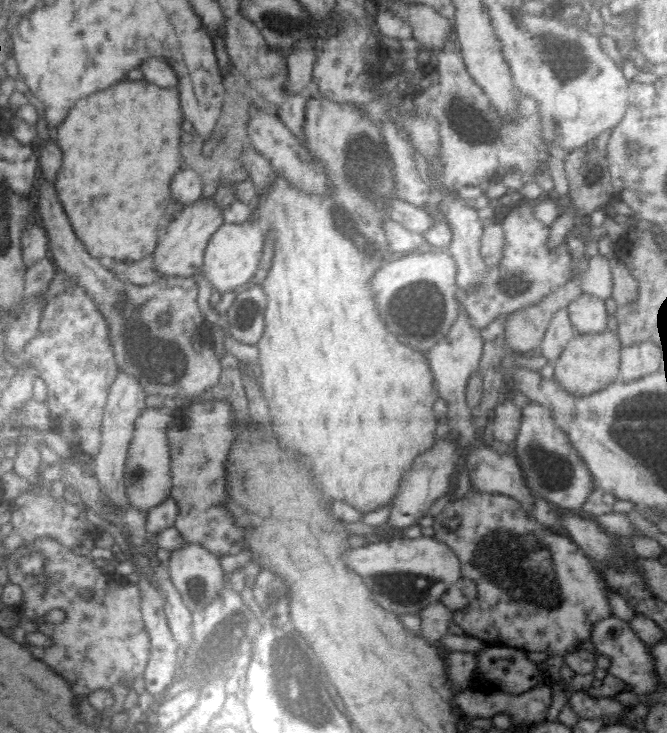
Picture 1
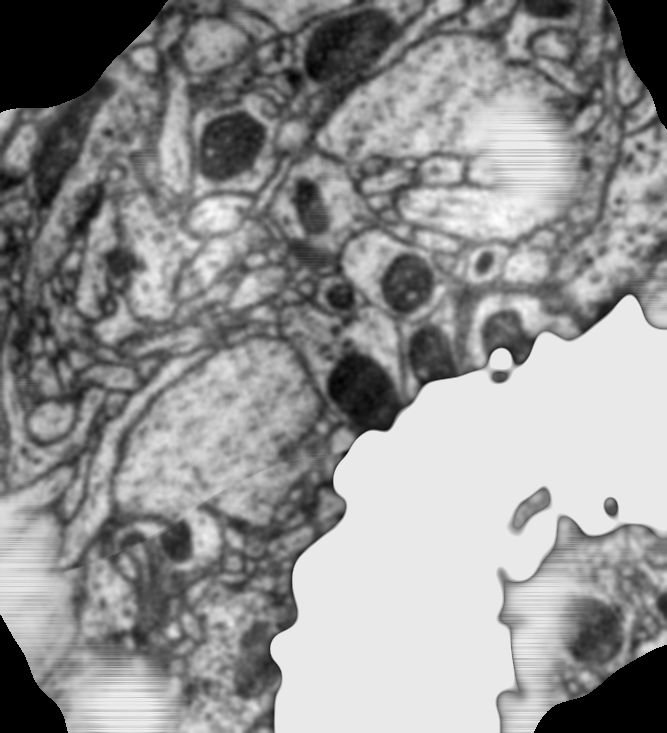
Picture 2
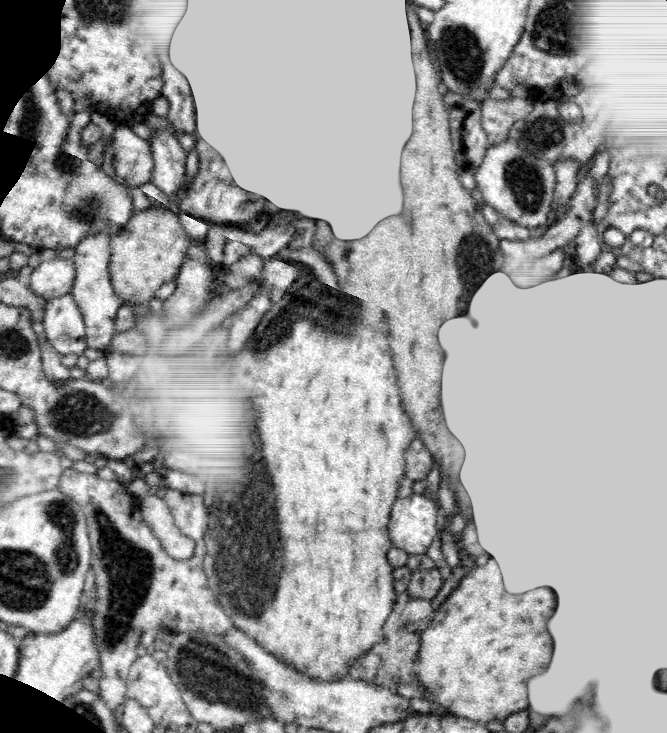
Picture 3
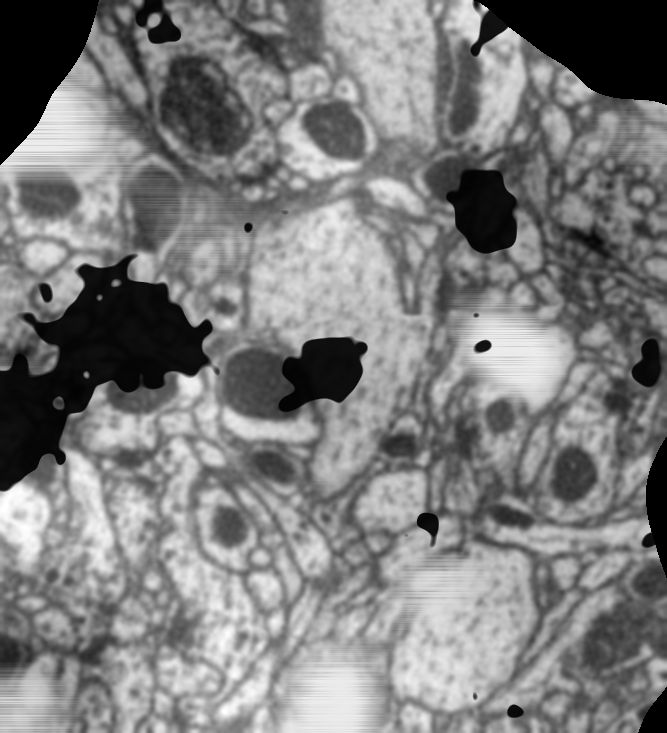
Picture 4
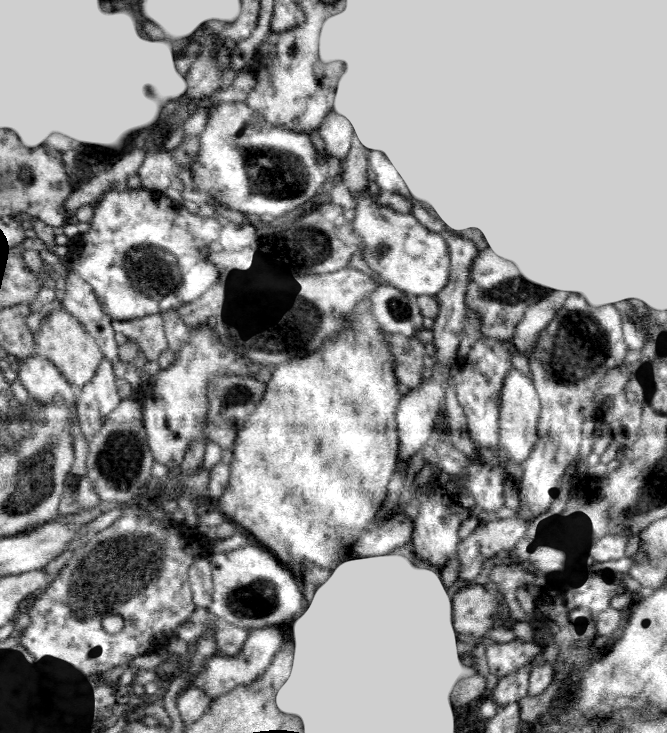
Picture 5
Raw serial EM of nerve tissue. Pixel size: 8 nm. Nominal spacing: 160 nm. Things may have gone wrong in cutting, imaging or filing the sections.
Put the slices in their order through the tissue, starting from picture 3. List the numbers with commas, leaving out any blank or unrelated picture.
3, 1, 4, 5, 2

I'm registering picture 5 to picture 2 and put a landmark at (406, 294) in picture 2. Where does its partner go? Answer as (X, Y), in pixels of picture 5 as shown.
(365, 248)

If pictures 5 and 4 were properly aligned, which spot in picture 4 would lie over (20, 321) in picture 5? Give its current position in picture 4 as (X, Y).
(11, 297)

